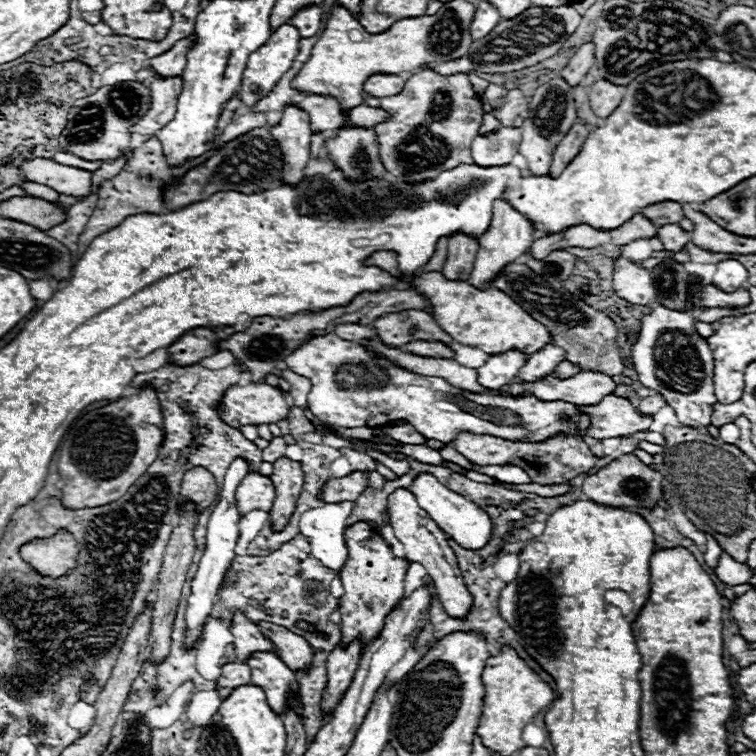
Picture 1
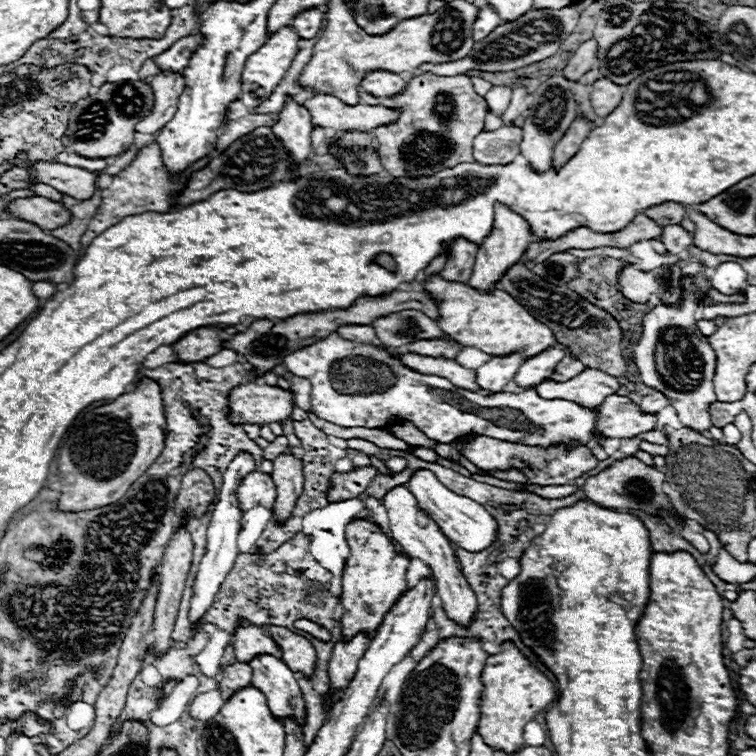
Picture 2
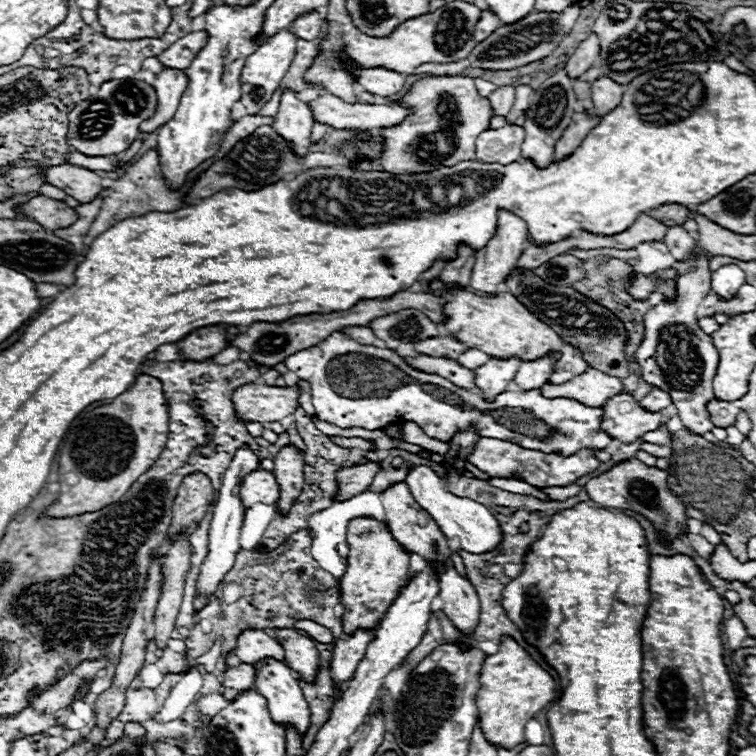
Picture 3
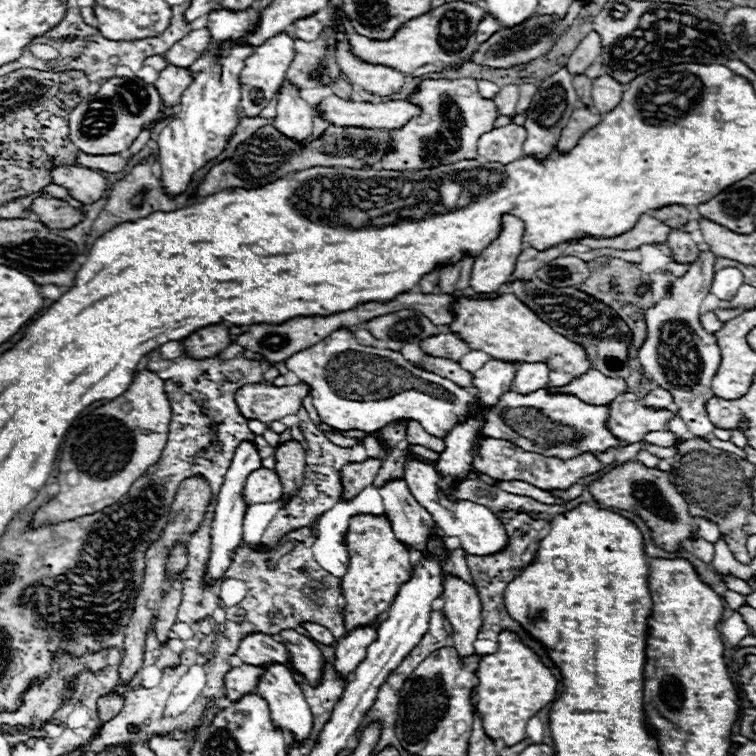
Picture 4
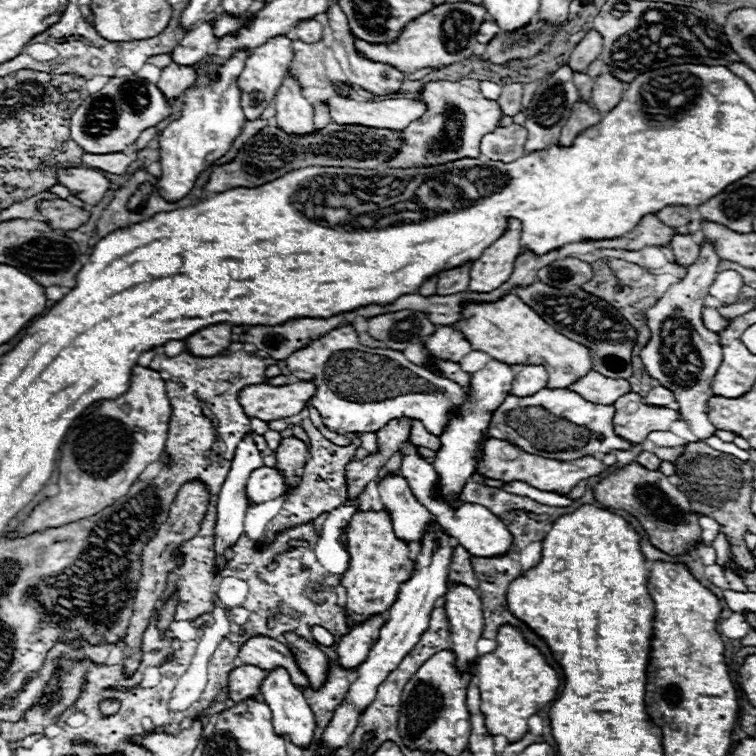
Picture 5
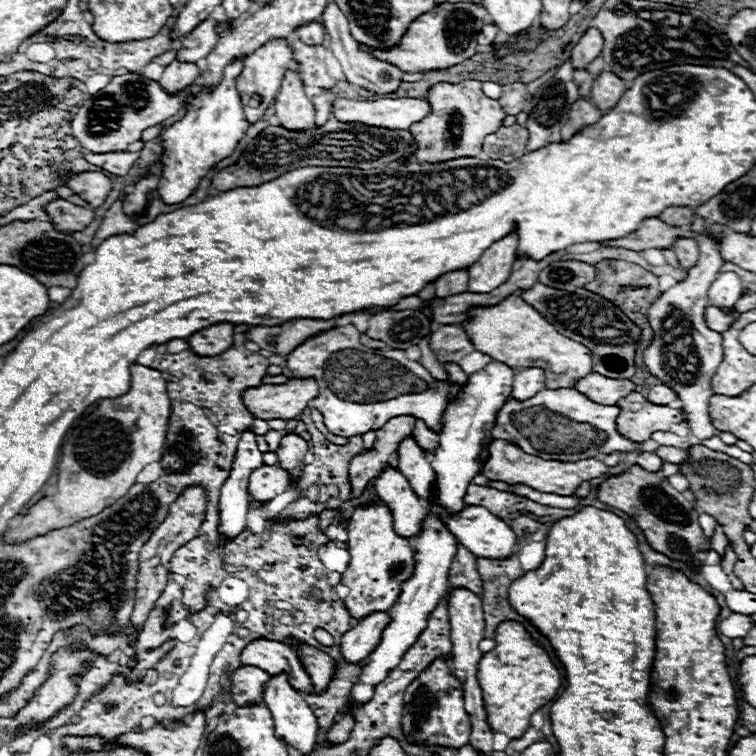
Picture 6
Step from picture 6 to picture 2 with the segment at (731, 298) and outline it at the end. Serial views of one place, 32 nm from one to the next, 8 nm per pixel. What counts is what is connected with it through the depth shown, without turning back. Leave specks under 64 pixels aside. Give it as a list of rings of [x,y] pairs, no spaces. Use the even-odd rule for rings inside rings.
[[[724,262],[716,268],[712,276],[712,288],[720,294],[736,294],[746,284],[746,272],[736,262]]]

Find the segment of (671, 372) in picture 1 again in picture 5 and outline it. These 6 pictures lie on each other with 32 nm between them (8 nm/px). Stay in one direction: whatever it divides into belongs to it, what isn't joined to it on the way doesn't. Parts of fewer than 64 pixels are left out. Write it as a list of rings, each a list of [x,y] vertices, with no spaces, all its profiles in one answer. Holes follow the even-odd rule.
[[[704,240],[700,246],[700,258],[696,264],[690,266],[690,272],[680,282],[670,286],[670,290],[666,290],[664,296],[648,310],[646,318],[652,338],[640,352],[646,372],[674,392],[676,400],[680,402],[680,414],[684,422],[700,440],[710,438],[716,432],[716,428],[708,420],[708,400],[710,396],[714,396],[710,382],[722,362],[722,346],[720,336],[704,326],[702,308],[708,296],[706,290],[718,274],[718,264],[720,258],[714,246]]]

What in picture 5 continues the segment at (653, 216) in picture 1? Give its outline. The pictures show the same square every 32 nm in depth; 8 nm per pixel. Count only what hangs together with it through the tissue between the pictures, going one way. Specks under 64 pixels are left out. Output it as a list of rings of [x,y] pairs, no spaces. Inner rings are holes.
[[[668,206],[666,210],[660,210],[656,214],[664,224],[672,226],[672,228],[680,228],[680,226],[686,226],[690,224],[692,220],[692,210],[686,208],[686,206]]]

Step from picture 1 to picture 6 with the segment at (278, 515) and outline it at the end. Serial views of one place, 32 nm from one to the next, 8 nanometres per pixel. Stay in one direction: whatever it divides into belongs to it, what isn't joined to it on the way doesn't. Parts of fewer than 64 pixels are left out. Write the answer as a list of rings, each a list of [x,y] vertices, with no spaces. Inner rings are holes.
[[[292,432],[292,434],[282,436],[282,442],[280,442],[280,448],[276,450],[276,454],[278,454],[280,466],[290,470],[292,482],[296,482],[302,472],[302,462],[304,462],[306,452],[308,452],[308,442],[300,434]]]

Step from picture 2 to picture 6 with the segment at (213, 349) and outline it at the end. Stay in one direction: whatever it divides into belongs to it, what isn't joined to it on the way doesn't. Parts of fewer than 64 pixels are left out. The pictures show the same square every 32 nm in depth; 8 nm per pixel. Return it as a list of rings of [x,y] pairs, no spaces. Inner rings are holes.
[[[220,322],[194,332],[190,338],[190,348],[196,354],[220,354],[234,344],[234,324]]]

